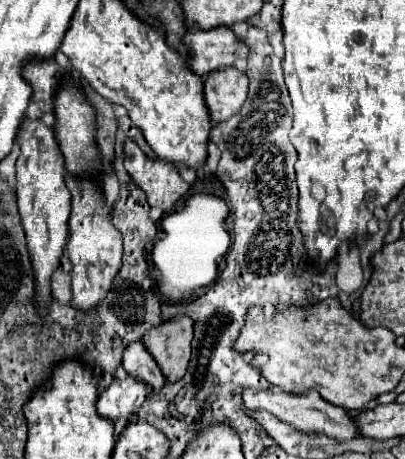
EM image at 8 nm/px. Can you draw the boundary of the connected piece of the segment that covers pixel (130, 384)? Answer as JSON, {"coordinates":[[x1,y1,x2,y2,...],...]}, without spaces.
{"coordinates":[[120,374,112,380,110,388,98,398,98,414,110,422,122,420,130,424,130,418,136,416,144,400,148,398,148,388,134,380,130,374]]}

